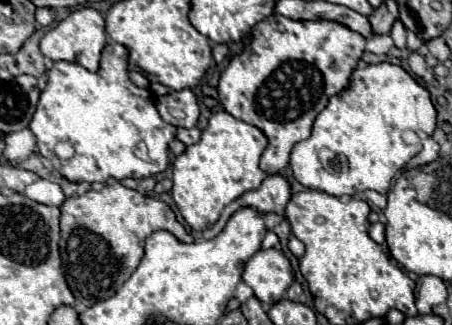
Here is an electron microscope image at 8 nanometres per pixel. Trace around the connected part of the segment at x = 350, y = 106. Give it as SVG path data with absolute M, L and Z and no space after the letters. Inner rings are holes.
M377 63L363 69L357 67L351 73L349 87L333 95L327 107L317 115L311 137L293 147L293 175L301 185L335 197L369 189L385 193L393 177L421 151L421 145L403 143L401 133L411 129L421 139L433 135L435 115L431 93L401 65Z

